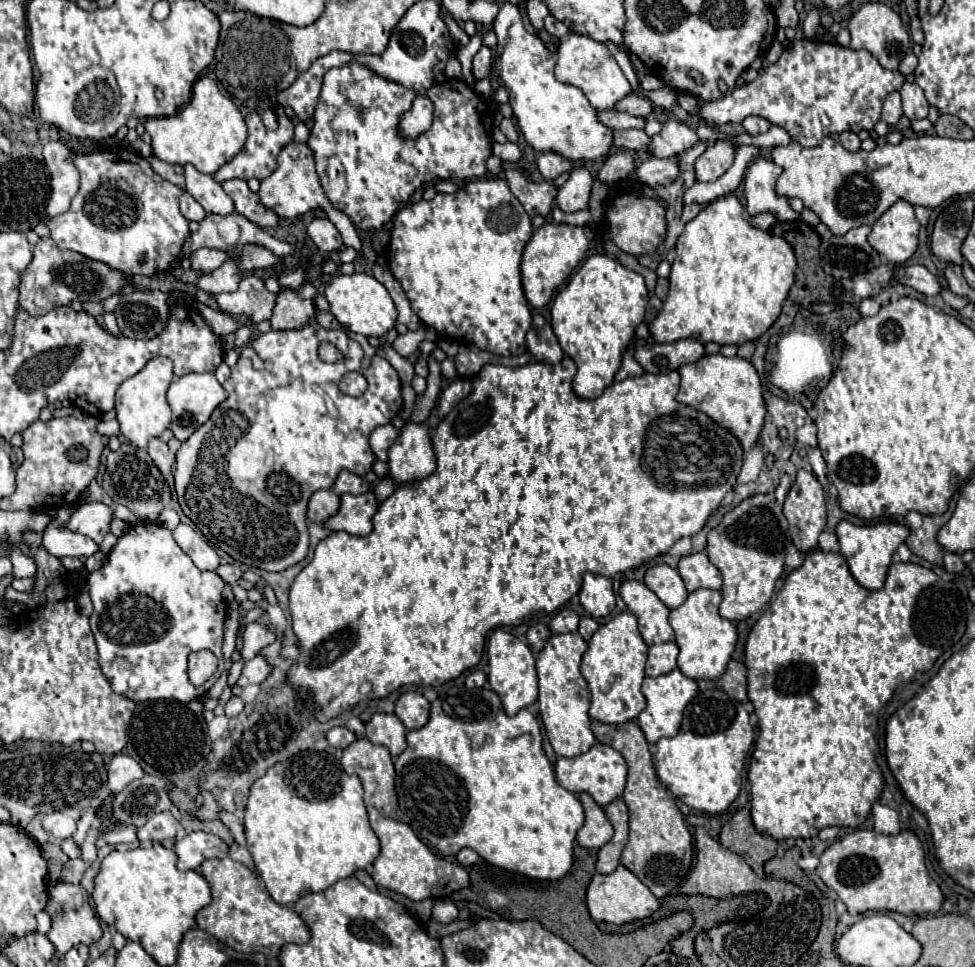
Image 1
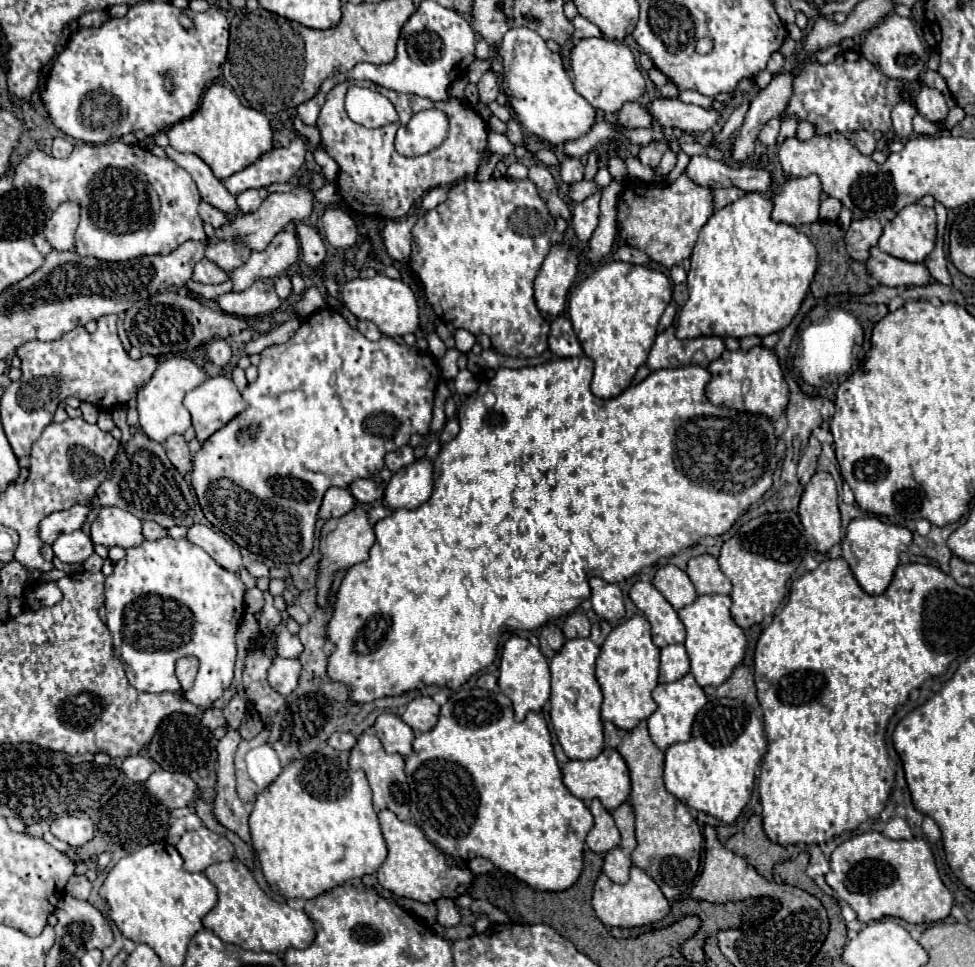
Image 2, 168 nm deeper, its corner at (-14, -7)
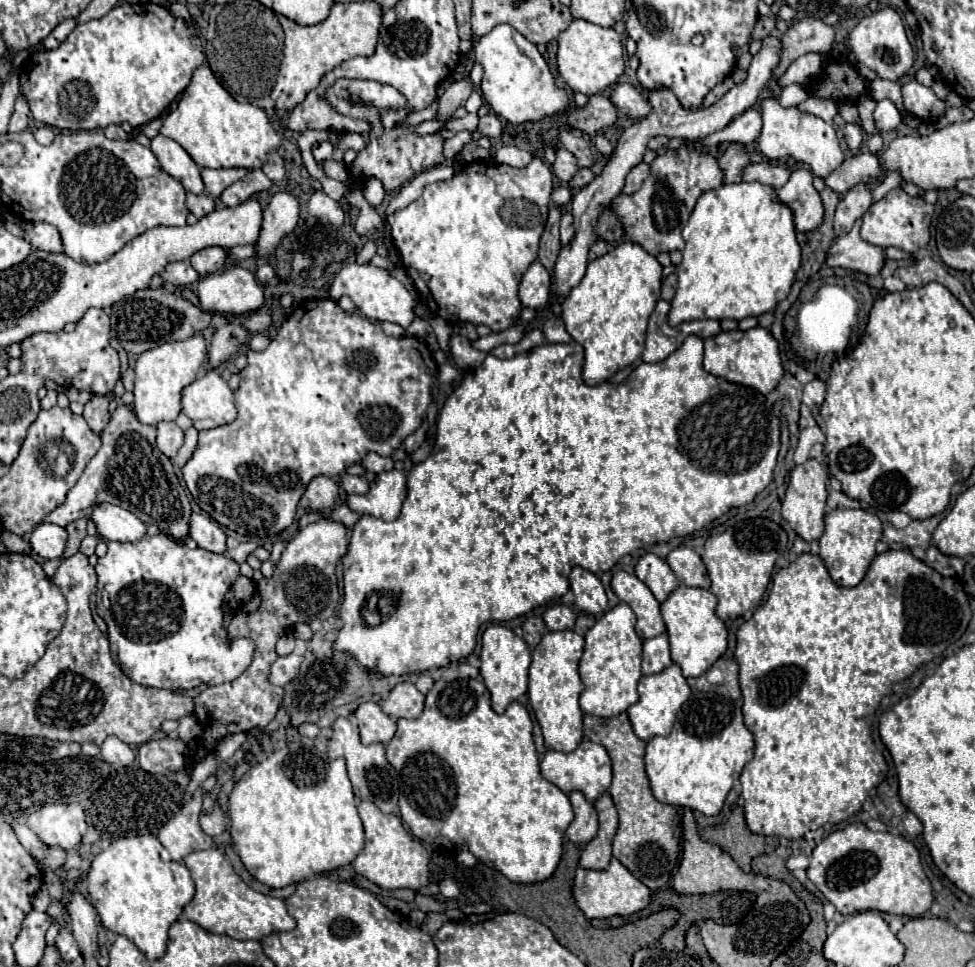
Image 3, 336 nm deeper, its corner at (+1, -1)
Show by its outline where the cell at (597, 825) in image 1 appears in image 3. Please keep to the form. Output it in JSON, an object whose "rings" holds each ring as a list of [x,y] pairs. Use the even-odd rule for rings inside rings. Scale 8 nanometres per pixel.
{"rings":[[[571,792],[569,800],[575,812],[575,820],[565,830],[565,836],[575,844],[587,844],[597,836],[597,830],[599,830],[597,812],[593,804],[587,802],[581,792]]]}

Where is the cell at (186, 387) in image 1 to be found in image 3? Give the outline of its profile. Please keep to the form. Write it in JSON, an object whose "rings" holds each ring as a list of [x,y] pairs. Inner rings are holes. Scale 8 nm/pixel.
{"rings":[[[209,370],[183,390],[183,412],[193,420],[197,430],[209,430],[229,424],[237,418],[233,392],[227,382]]]}

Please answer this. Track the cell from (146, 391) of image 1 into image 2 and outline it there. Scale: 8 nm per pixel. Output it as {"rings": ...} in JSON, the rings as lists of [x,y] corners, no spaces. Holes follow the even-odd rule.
{"rings":[[[168,358],[162,360],[152,376],[152,380],[138,392],[136,398],[136,408],[138,408],[138,420],[140,420],[140,428],[142,432],[162,444],[168,436],[172,434],[184,434],[190,428],[190,414],[182,404],[182,398],[186,392],[190,392],[192,388],[196,388],[198,384],[202,384],[206,378],[206,372],[202,366],[198,366],[196,362],[192,362],[190,358]]]}

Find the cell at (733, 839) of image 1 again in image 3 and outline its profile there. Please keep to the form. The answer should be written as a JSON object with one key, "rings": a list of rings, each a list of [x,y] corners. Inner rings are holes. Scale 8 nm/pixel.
{"rings":[[[741,806],[733,808],[729,820],[723,826],[709,828],[707,840],[715,842],[723,850],[727,850],[727,854],[739,864],[739,868],[743,872],[751,872],[751,860],[755,856],[763,854],[763,846],[765,846],[765,838],[759,834],[753,834],[747,828]]]}

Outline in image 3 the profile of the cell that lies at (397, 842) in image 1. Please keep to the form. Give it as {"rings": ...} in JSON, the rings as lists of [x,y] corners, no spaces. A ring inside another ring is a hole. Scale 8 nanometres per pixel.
{"rings":[[[359,802],[359,816],[365,828],[365,848],[353,860],[357,874],[365,876],[379,888],[411,888],[419,890],[429,884],[429,854],[423,844],[413,838],[401,824],[397,814],[383,814],[373,802]]]}

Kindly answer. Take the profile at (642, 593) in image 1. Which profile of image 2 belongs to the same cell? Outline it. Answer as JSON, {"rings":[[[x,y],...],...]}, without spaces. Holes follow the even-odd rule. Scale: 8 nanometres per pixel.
{"rings":[[[636,582],[630,590],[630,598],[636,608],[648,618],[652,626],[652,640],[658,648],[684,642],[686,630],[678,618],[678,612],[652,584]]]}

